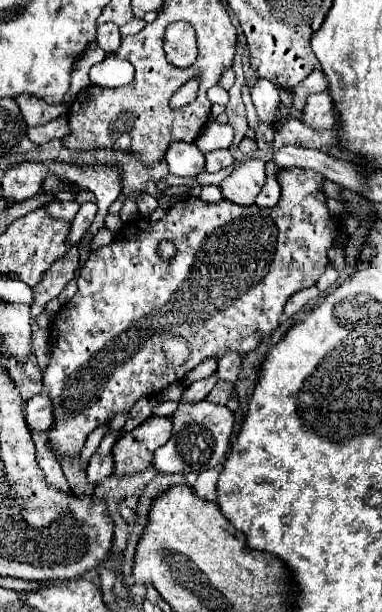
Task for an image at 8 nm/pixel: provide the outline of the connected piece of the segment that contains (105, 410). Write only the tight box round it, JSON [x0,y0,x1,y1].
[44,169,340,455]

